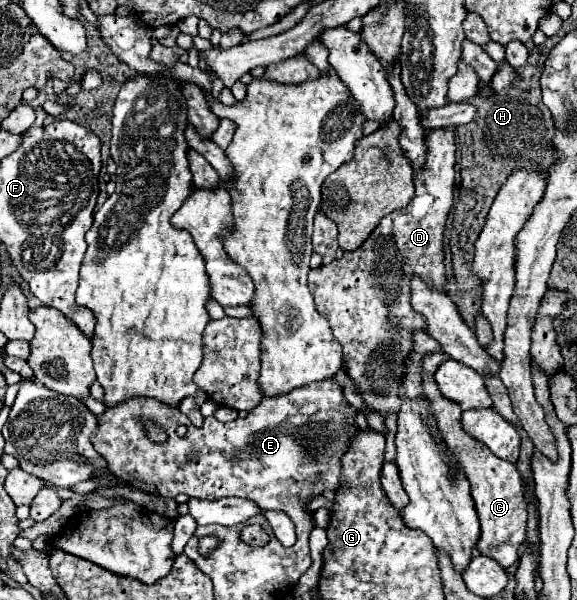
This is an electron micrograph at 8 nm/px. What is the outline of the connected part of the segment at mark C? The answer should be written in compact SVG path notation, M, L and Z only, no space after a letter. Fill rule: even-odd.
M428 354L422 358L422 394L430 400L430 410L438 422L438 430L442 434L442 440L448 444L448 448L456 454L458 462L462 464L462 470L470 482L470 494L480 518L480 540L478 550L484 556L490 556L498 560L504 568L512 566L518 560L518 548L526 540L526 498L522 480L518 474L518 468L512 462L506 462L498 458L496 454L490 454L482 442L470 438L466 430L462 430L462 408L456 402L450 402L442 396L438 390L438 384L434 382L434 370L440 366L440 362L446 360L446 354Z

